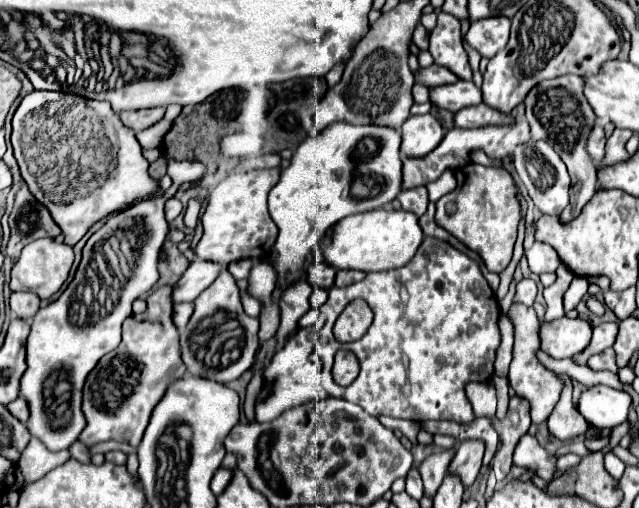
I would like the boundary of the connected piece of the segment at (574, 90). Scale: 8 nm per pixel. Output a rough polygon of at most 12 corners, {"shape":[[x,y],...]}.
{"shape":[[576,74],[538,82],[524,98],[532,140],[546,140],[572,178],[560,222],[594,196],[584,142],[596,120]]}

